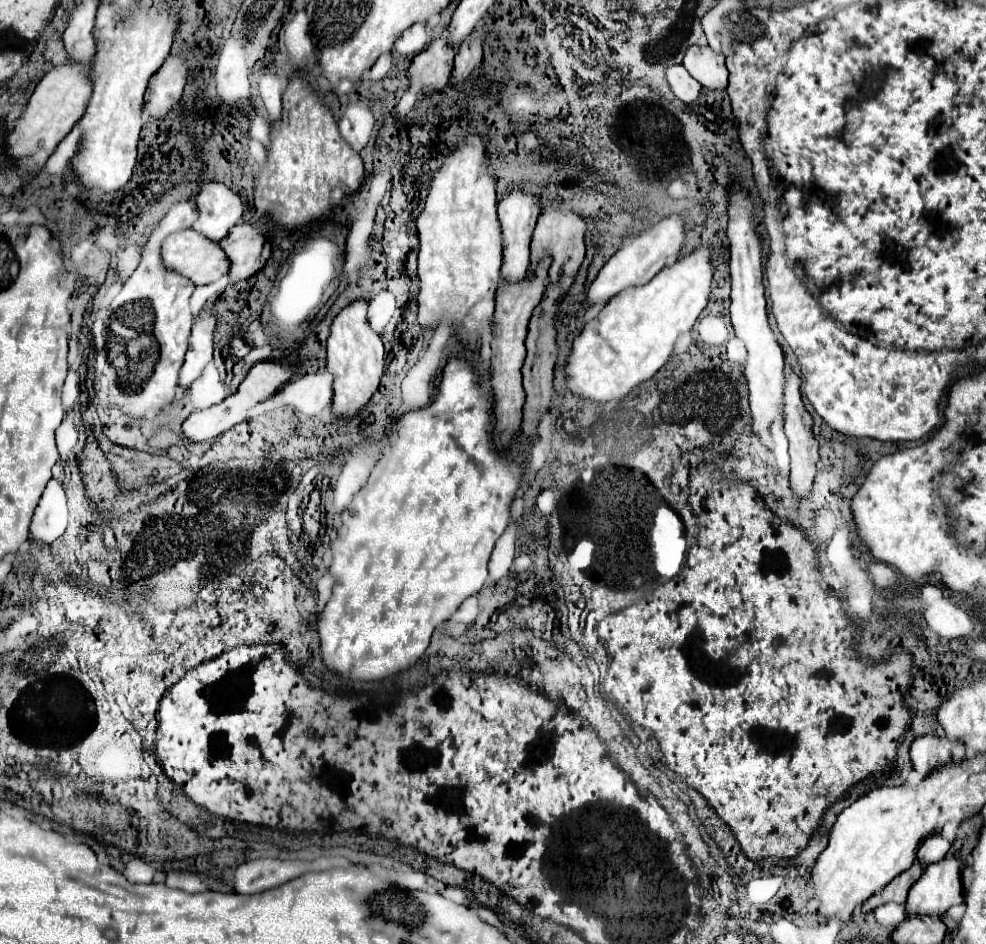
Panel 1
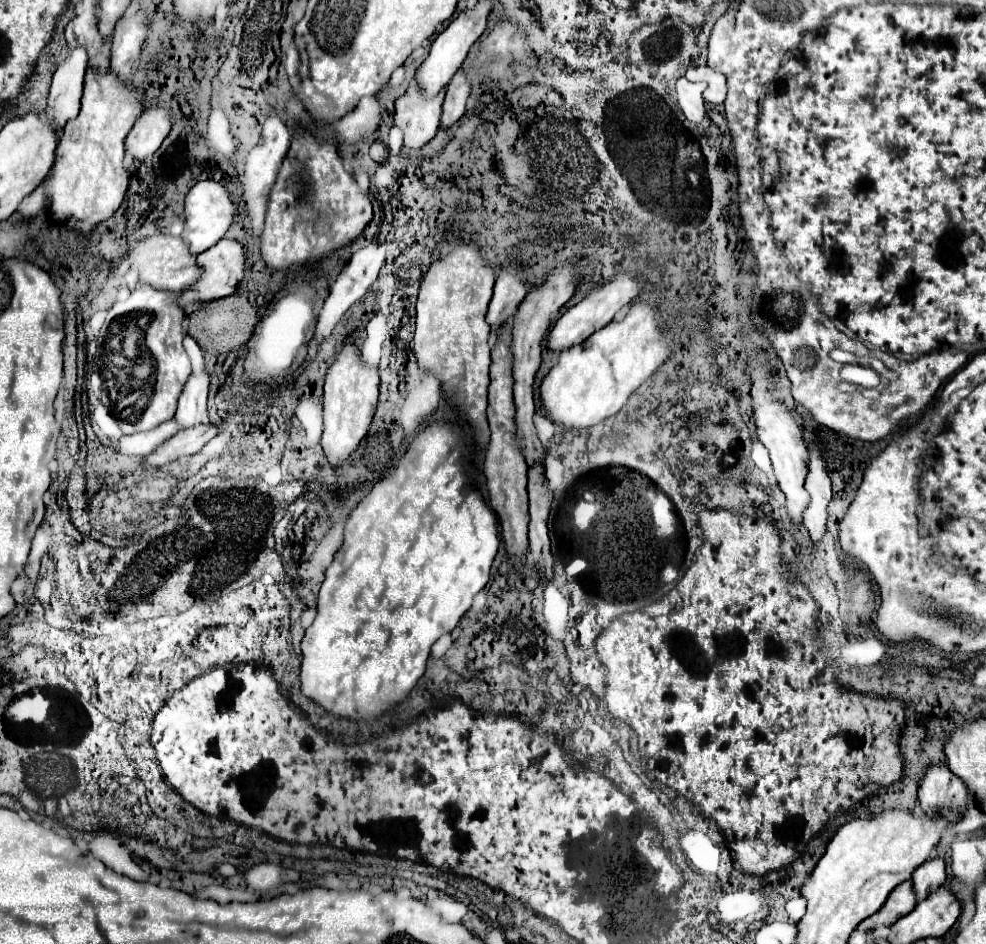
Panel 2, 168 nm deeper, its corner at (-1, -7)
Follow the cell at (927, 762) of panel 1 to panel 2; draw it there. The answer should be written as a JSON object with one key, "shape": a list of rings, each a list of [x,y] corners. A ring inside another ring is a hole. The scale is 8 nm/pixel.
{"shape":[[[943,764],[929,766],[919,782],[919,802],[925,814],[935,814],[945,806],[965,810],[967,794],[965,782]]]}

